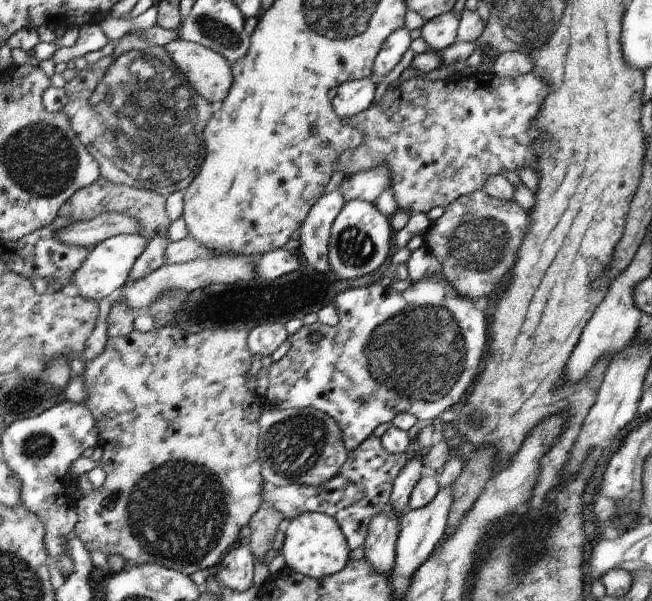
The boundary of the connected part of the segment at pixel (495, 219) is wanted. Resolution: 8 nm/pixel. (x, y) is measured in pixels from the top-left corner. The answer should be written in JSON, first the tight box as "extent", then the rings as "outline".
{"extent":[422,190,531,304],"outline":[[[482,190],[446,206],[442,217],[422,236],[429,254],[440,262],[445,282],[460,296],[482,304],[512,270],[516,252],[531,225],[529,212],[517,202],[497,200]]]}

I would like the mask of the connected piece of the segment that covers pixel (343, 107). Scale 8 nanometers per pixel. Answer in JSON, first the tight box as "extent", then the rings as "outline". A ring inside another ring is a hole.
{"extent":[331,78,375,121],"outline":[[[371,78],[344,82],[338,87],[338,94],[331,101],[331,106],[342,121],[352,119],[369,108],[375,89]]]}

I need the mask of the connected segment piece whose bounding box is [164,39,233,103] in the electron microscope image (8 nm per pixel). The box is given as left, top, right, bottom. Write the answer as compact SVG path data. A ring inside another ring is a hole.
M175 39L164 46L190 87L210 103L221 102L233 82L230 64L214 50L191 41Z

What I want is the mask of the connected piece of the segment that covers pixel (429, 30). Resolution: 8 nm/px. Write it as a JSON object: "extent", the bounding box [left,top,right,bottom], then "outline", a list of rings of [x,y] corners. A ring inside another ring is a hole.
{"extent":[421,10,461,52],"outline":[[[452,10],[424,23],[421,38],[429,50],[441,52],[456,42],[460,18],[461,14]]]}

